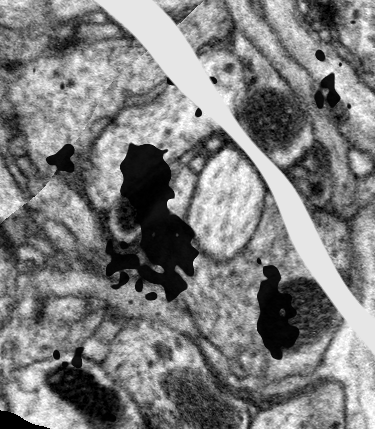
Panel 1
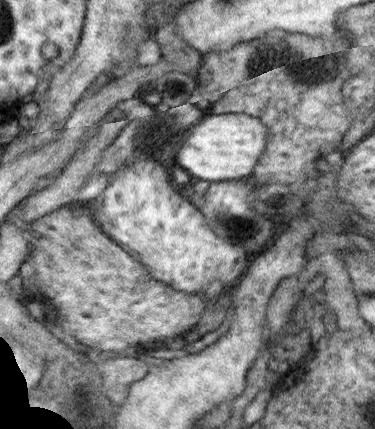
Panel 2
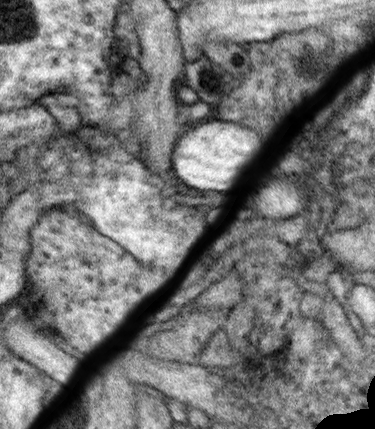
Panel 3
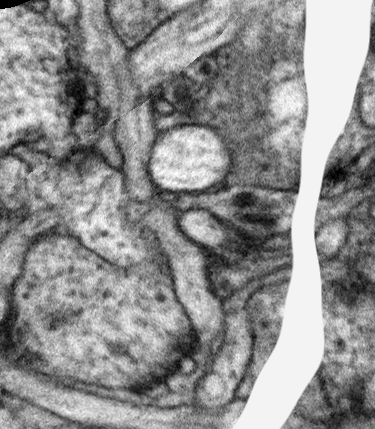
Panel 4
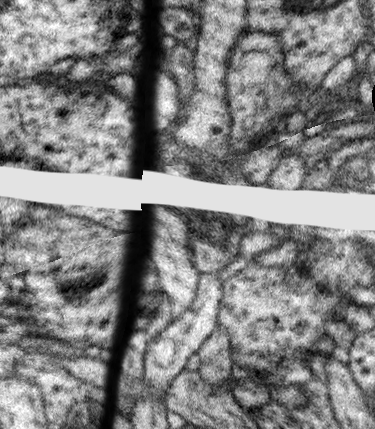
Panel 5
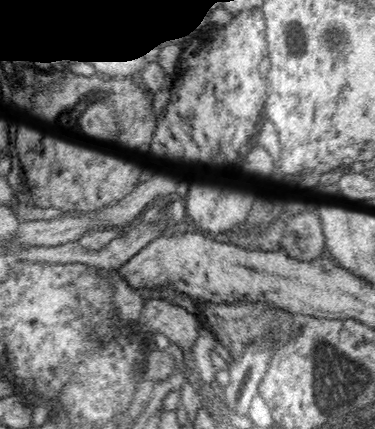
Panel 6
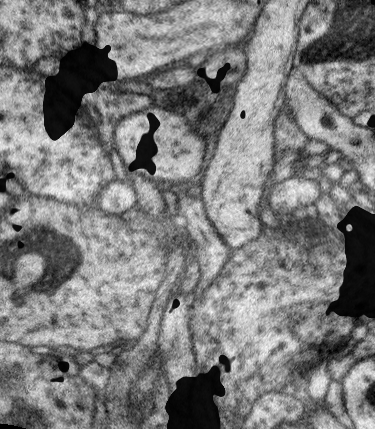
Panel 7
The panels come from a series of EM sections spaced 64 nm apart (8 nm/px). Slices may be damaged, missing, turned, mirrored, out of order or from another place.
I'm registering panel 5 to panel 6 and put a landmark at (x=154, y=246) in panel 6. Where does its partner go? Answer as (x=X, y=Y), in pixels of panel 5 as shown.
(x=214, y=174)

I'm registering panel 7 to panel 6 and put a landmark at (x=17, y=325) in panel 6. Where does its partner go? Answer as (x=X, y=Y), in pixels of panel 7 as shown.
(x=260, y=346)

